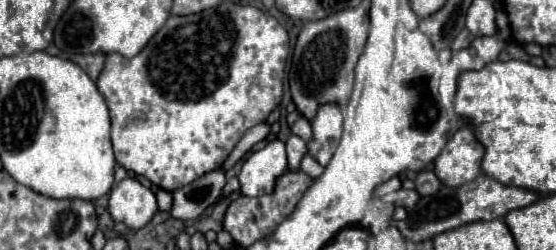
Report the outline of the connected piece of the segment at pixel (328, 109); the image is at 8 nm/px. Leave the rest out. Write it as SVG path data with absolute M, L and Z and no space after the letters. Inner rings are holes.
M339 105L319 107L317 117L311 121L311 125L313 125L313 141L309 141L309 155L317 159L321 165L327 165L341 139L343 129L341 107Z

